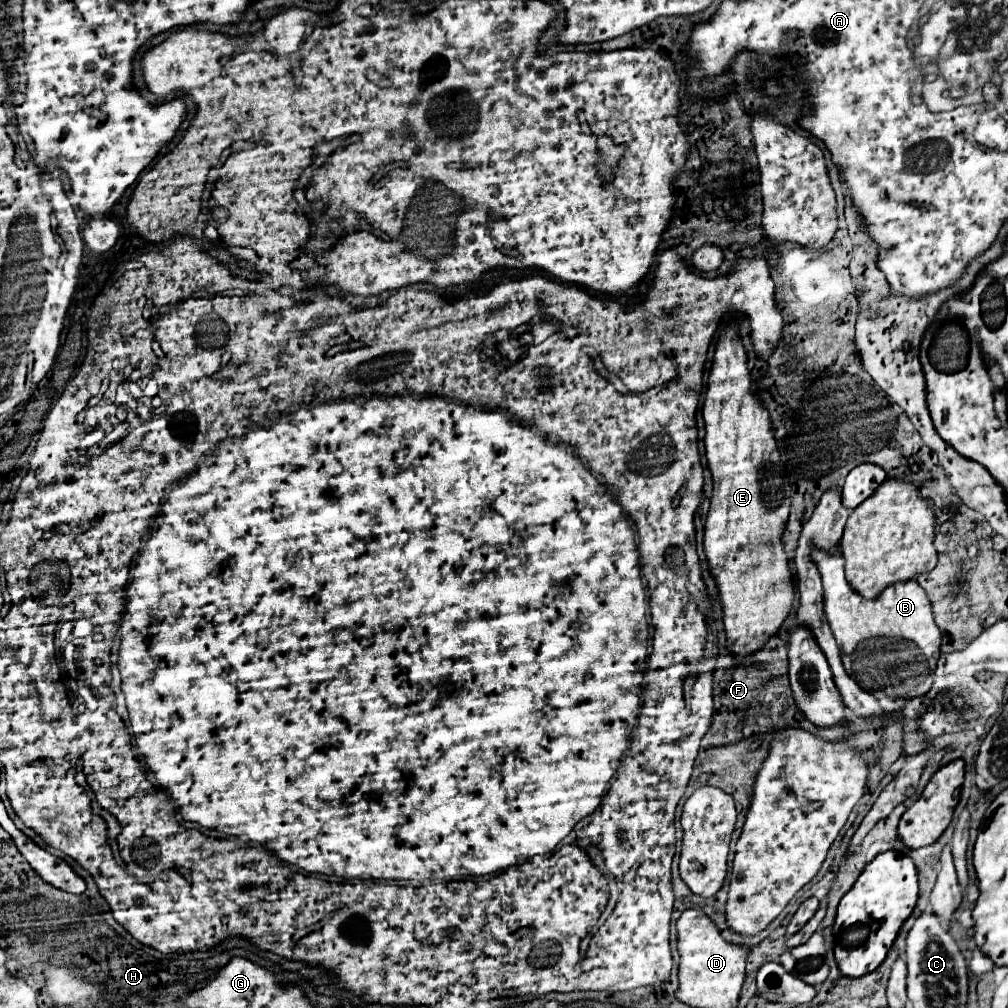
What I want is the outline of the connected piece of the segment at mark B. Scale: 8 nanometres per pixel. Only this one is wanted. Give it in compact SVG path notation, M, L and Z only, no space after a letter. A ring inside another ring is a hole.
M812 546L810 556L812 556L812 560L818 566L820 576L822 576L826 620L828 620L832 634L834 634L844 656L850 656L856 650L858 642L862 642L866 638L874 638L874 636L890 636L890 638L912 640L922 650L922 654L926 658L940 656L942 632L934 624L930 600L928 600L924 588L916 582L916 578L896 582L896 584L884 588L876 598L866 600L844 578L844 556L842 556L840 548L834 548L834 552L826 552L826 550Z

